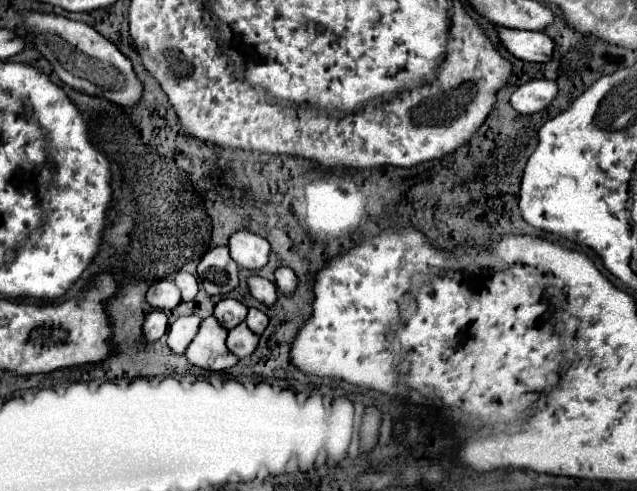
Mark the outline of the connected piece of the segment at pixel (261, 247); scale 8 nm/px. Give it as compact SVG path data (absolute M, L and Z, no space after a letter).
M238 230L230 236L228 242L230 256L240 268L248 270L258 270L266 266L268 256L270 256L270 244L266 238L250 232L250 230Z

